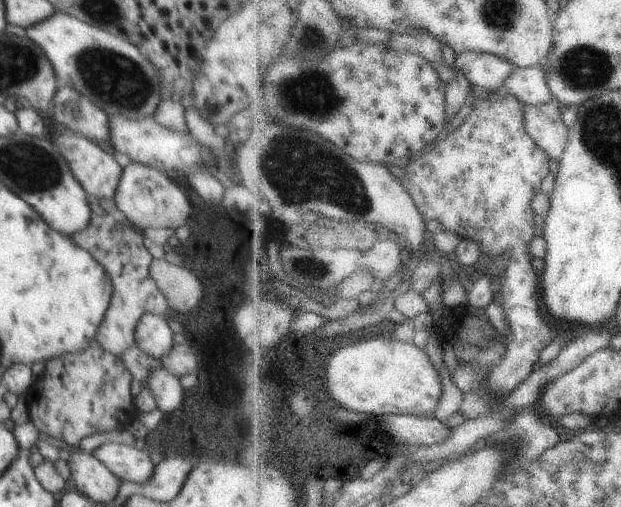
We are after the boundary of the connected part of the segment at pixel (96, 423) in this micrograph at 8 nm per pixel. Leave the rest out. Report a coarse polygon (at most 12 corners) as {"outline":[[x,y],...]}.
{"outline":[[93,340],[45,361],[29,418],[75,448],[126,429],[132,375]]}

